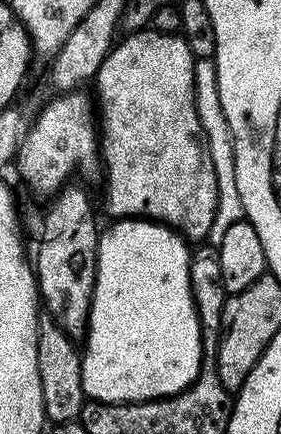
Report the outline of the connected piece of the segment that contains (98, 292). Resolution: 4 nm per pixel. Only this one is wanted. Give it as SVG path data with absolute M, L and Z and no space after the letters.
M122 218L98 237L98 277L94 283L94 297L90 300L90 326L82 352L82 381L84 394L100 404L142 404L145 400L165 400L167 396L178 396L185 392L198 377L202 369L202 327L194 305L190 285L190 253L187 241L173 228L167 228L149 218Z

